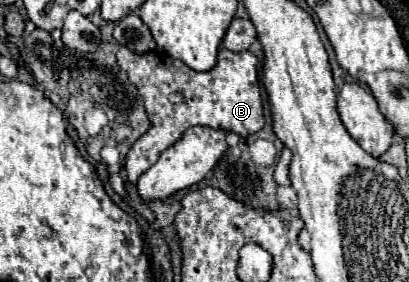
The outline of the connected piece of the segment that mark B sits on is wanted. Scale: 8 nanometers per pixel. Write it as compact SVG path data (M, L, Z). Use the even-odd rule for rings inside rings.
M120 48L116 58L118 66L130 76L130 80L144 96L146 112L152 120L152 128L134 142L124 158L122 172L126 176L126 182L130 184L136 184L138 176L146 172L158 160L158 156L178 140L178 134L182 134L190 126L200 124L214 130L228 130L242 138L264 128L264 108L256 70L258 58L252 52L230 52L226 48L220 48L216 66L208 72L194 72L182 62L164 66L162 56L136 56L128 48Z

